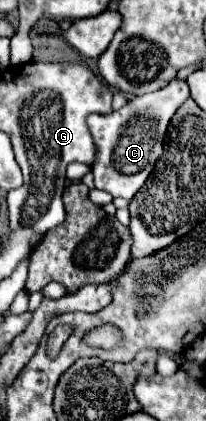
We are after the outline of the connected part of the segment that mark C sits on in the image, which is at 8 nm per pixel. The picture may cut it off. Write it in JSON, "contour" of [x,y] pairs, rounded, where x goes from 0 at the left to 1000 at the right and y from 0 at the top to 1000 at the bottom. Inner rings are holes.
{"contour":[[[835,188],[825,202],[689,230],[641,230],[621,245],[524,273],[437,273],[427,302],[476,349],[466,387],[447,392],[466,449],[524,454],[544,468],[641,473],[738,411],[767,373],[786,368],[786,330],[845,264],[922,230],[893,188]],[[631,297],[631,316],[612,311]]]}

